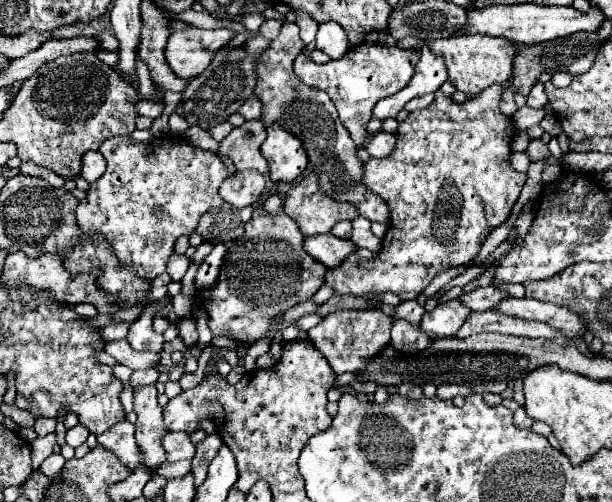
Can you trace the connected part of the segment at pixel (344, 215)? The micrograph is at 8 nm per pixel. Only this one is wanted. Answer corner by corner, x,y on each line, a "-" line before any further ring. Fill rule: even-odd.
315,173
299,179
299,183
289,191
283,207
285,213
299,225
305,237
329,233
337,221
353,221
359,217
357,207
351,203
341,203
323,195

